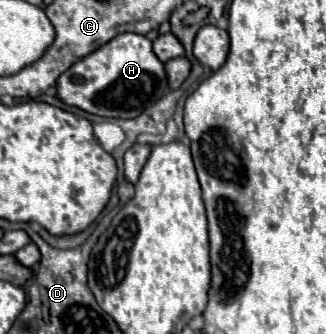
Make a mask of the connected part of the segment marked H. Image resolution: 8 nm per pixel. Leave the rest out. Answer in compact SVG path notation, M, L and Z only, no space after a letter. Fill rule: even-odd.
M121 33L65 71L57 81L57 91L67 105L87 113L111 119L135 119L169 91L169 83L165 65L153 53L153 43L139 33Z

